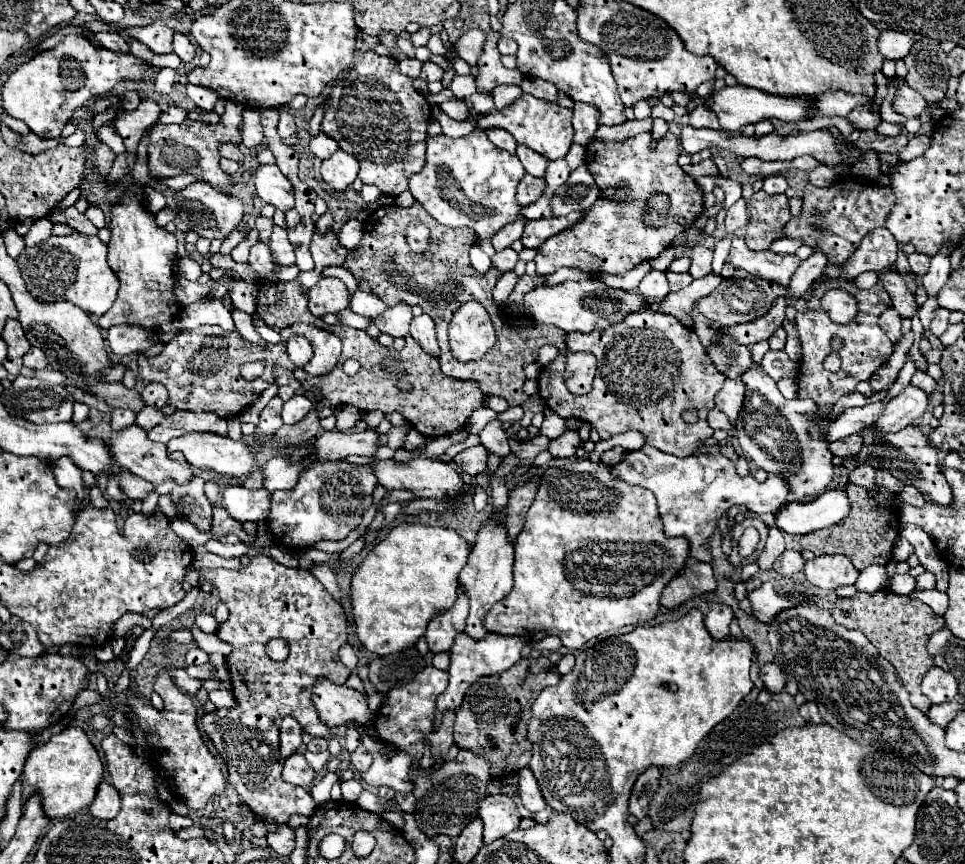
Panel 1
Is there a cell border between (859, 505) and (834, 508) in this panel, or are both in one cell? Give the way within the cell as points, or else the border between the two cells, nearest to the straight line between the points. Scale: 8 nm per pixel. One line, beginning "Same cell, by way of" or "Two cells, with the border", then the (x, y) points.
Two cells, with the border (801, 537), (810, 534), (810, 532), (829, 528), (848, 516), (850, 513), (850, 503), (845, 490), (841, 487)

